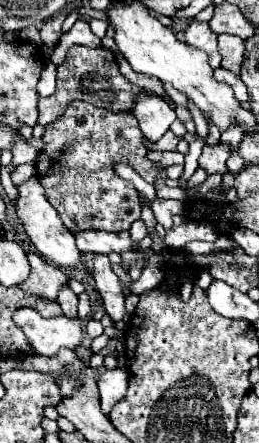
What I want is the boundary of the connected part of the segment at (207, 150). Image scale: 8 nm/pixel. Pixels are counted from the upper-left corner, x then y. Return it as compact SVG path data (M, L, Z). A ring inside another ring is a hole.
M219 143L215 147L205 145L203 153L199 157L199 167L203 167L207 171L207 175L213 175L213 173L225 175L225 173L229 173L227 165L225 165L227 157L229 157L229 147L227 145L223 145L223 143Z

